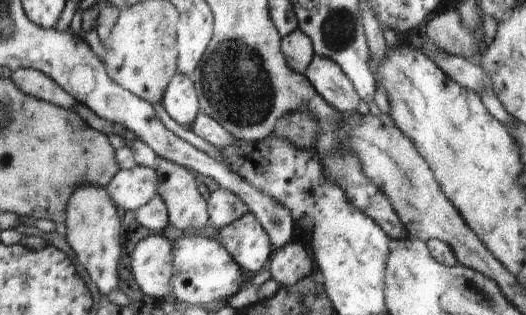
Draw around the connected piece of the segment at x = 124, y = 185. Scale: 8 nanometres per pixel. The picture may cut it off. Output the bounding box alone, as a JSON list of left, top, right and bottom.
[106,165,157,211]

